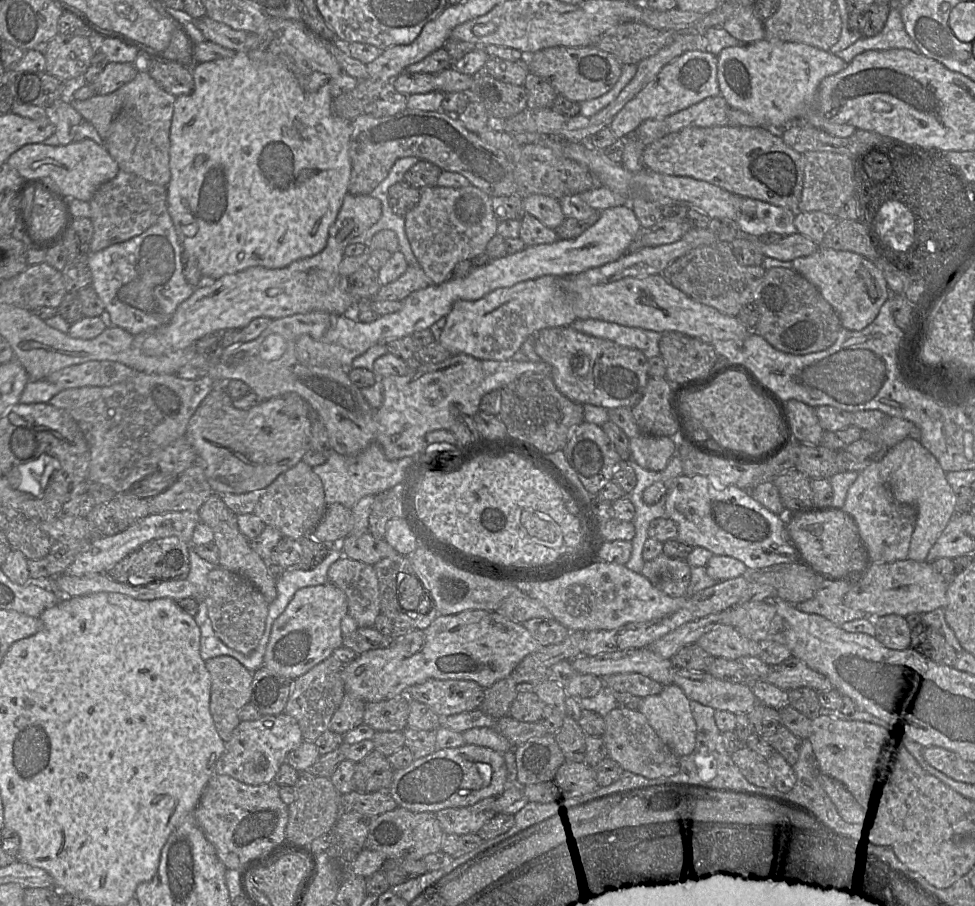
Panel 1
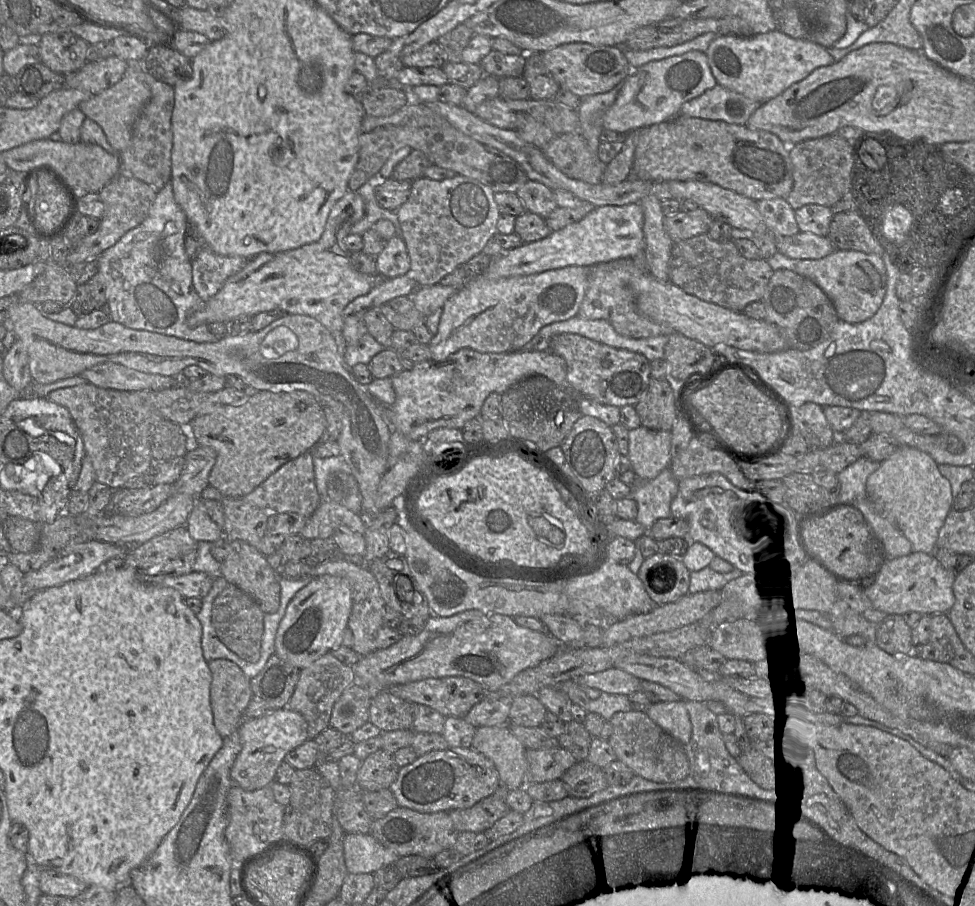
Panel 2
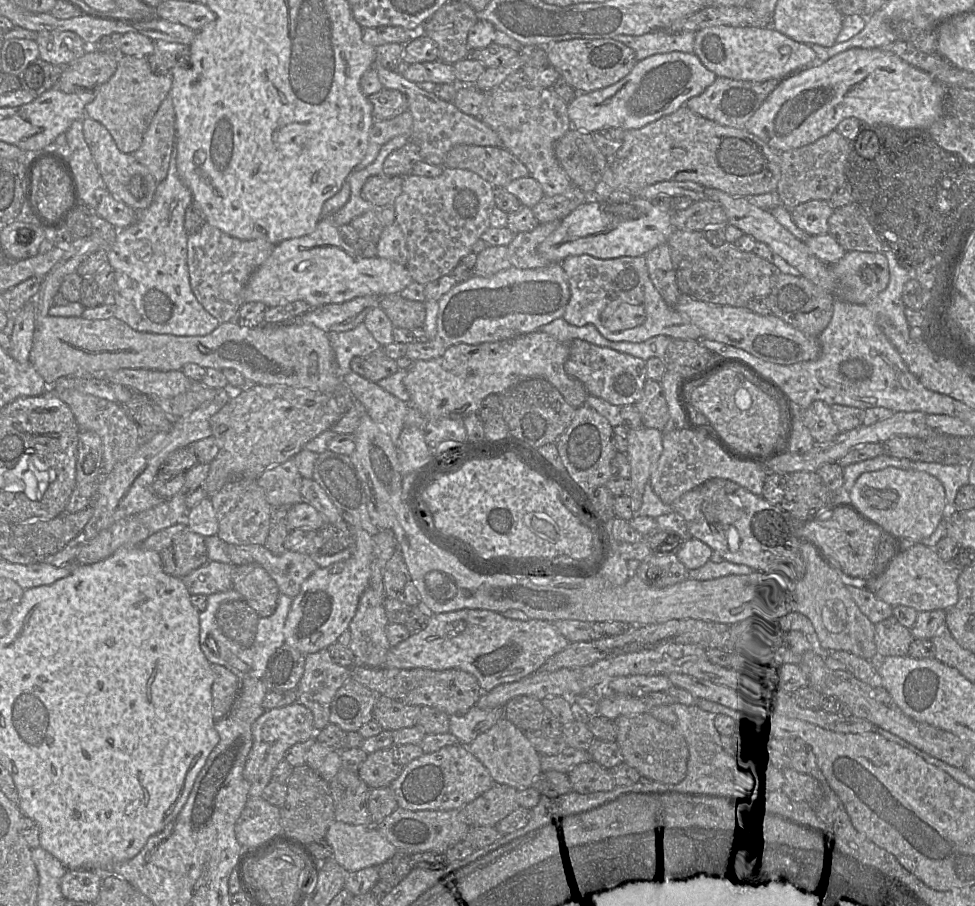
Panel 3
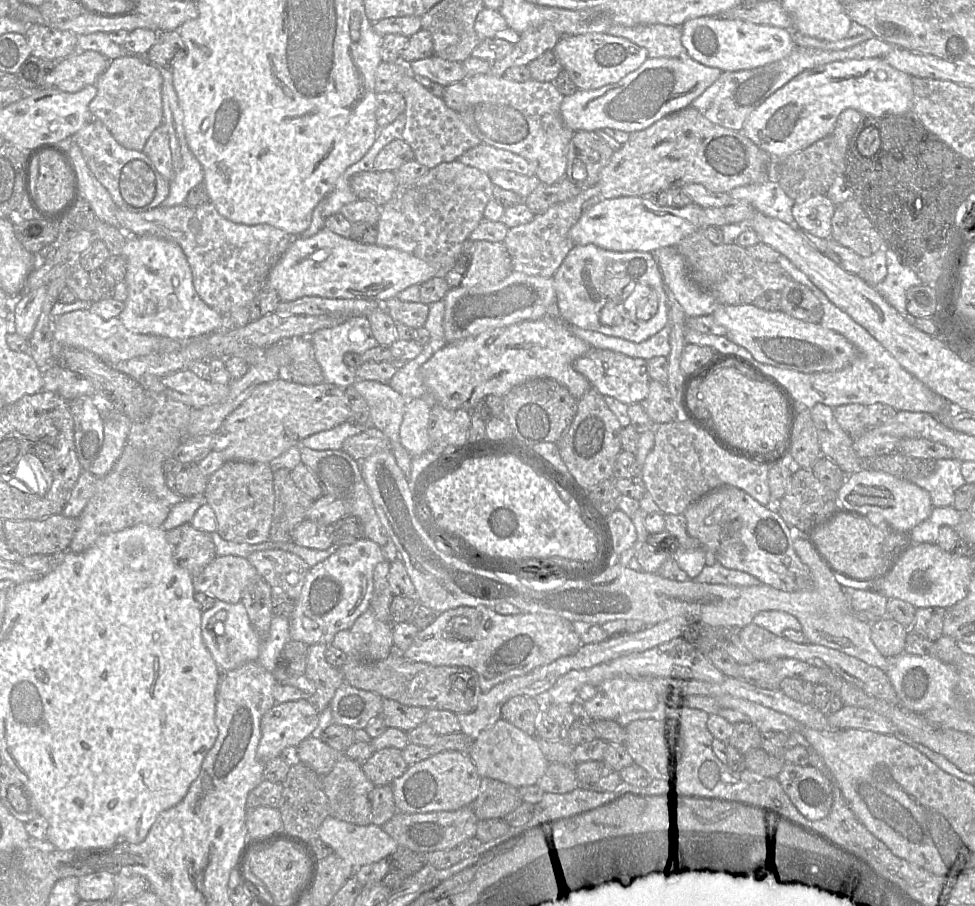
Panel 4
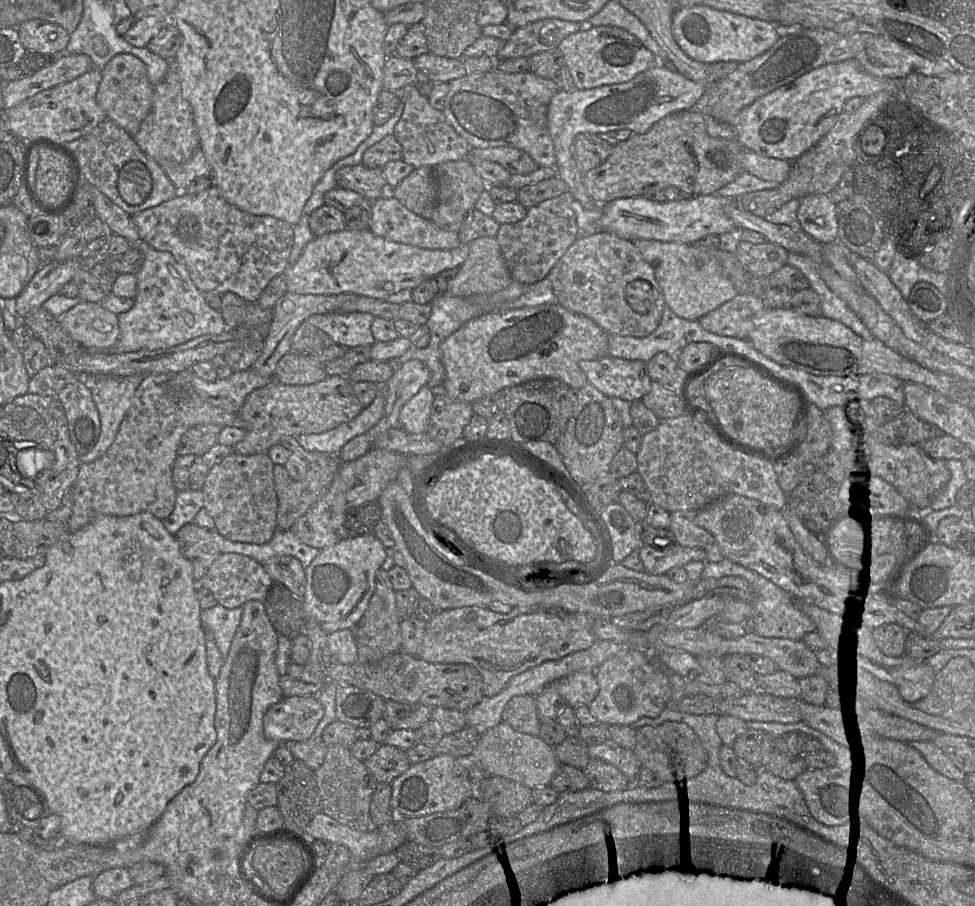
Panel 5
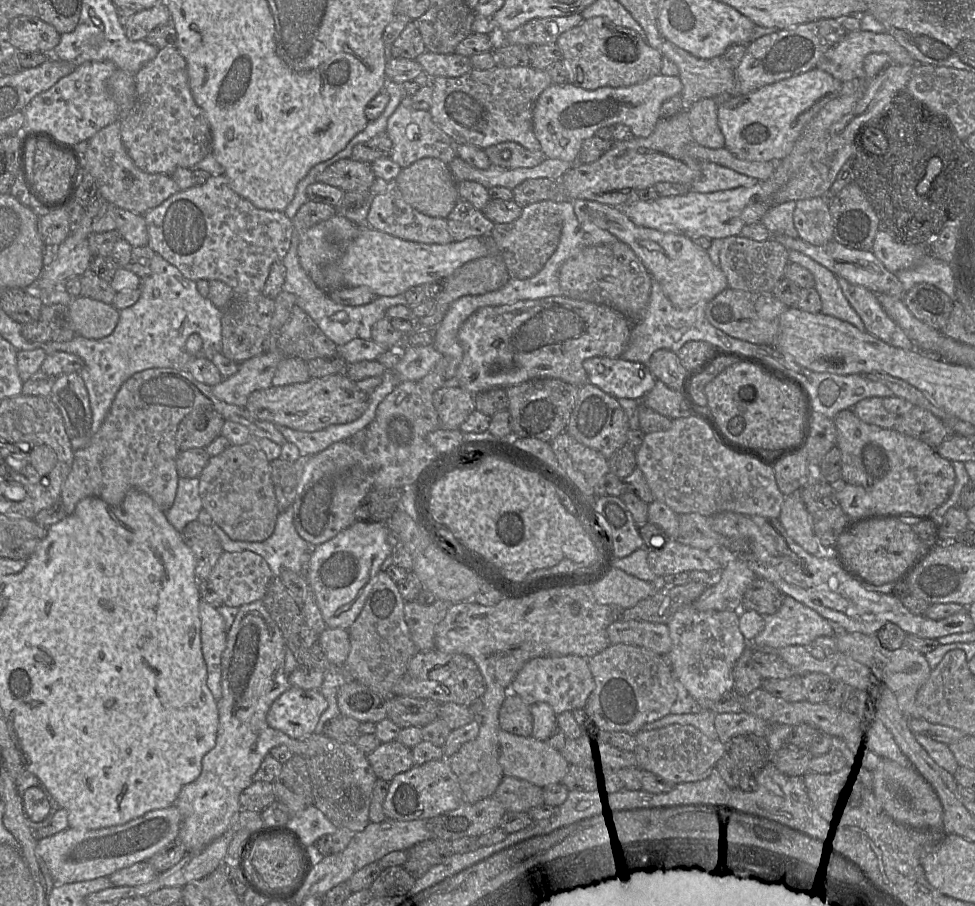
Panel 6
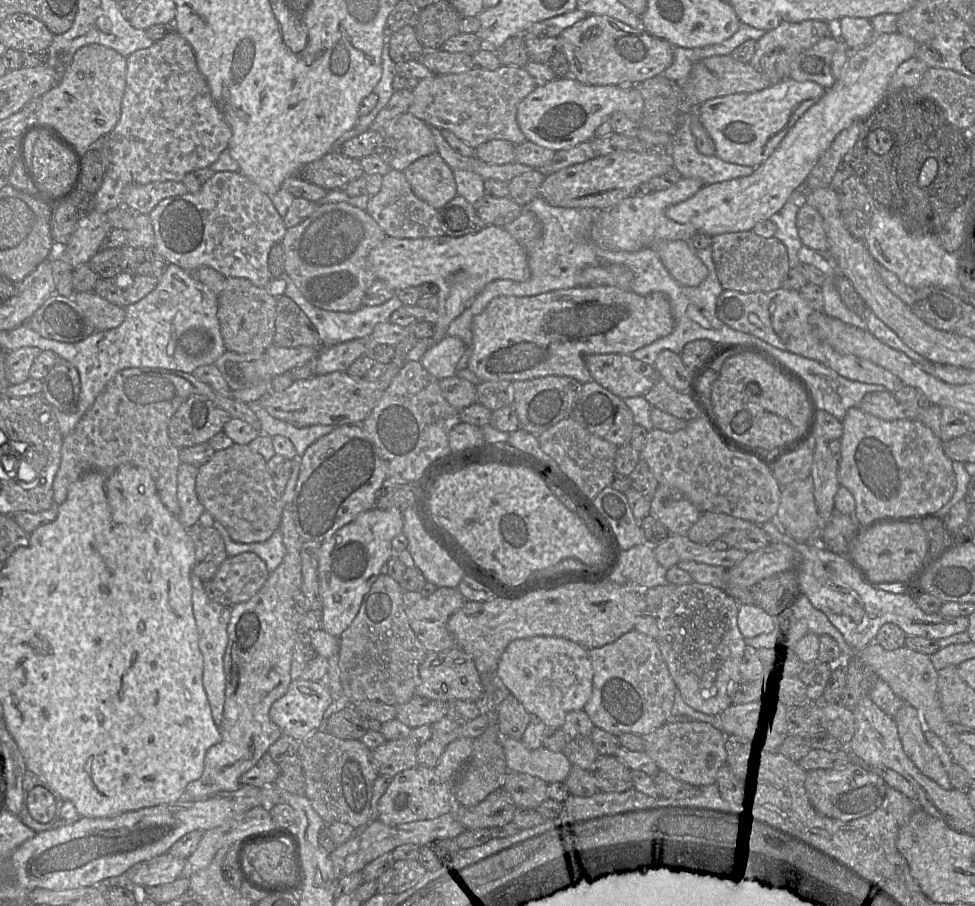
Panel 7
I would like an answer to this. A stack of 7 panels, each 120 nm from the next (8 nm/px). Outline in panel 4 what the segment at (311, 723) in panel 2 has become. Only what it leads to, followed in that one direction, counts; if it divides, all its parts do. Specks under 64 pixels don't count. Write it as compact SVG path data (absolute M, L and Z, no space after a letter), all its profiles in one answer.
M319 643L308 646L304 673L315 685L315 692L308 700L318 713L330 706L336 690L344 682L341 669L330 665L326 661L327 645Z

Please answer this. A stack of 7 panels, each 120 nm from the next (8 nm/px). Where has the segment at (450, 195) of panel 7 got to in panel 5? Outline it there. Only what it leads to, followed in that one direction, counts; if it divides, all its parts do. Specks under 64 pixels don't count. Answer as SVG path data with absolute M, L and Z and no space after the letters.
M415 168L395 187L394 197L410 211L430 220L437 205L437 184L433 168Z

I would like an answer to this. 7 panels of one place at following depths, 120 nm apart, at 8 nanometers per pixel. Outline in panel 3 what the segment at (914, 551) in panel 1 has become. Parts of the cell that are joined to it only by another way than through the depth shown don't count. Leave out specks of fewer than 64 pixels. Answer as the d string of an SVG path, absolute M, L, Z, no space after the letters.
M895 467L862 473L846 497L887 531L915 543L931 536L948 512L945 490L937 478L926 472Z

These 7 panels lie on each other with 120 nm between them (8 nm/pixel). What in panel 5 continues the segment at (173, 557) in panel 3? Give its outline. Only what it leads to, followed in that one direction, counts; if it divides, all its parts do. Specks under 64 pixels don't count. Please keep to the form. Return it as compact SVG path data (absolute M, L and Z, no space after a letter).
M190 523L174 536L183 556L193 564L193 577L199 582L221 554L212 531Z

